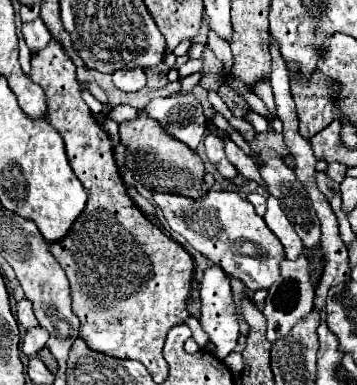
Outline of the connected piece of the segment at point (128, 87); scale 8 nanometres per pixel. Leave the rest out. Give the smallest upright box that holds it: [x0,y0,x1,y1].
[113,70,145,92]

